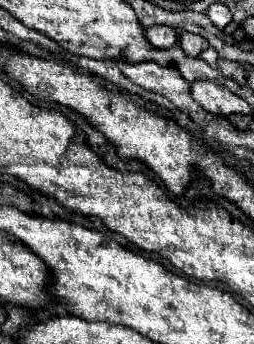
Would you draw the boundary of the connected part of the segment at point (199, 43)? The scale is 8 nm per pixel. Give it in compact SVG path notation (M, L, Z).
M190 35L186 39L180 39L180 47L184 49L184 53L188 57L198 57L202 51L208 49L208 41L206 39L200 39L198 35Z

